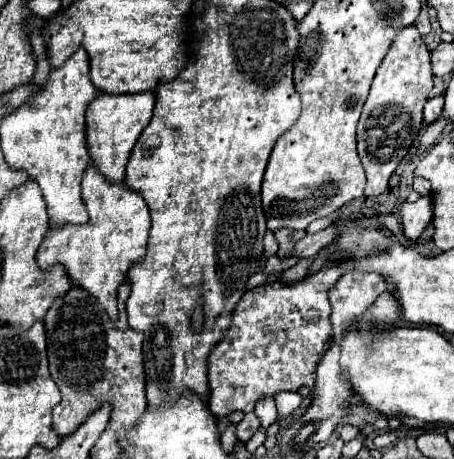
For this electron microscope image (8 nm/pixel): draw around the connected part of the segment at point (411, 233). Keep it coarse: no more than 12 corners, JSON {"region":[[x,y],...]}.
{"region":[[431,198],[401,204],[401,224],[411,241],[431,222]]}

